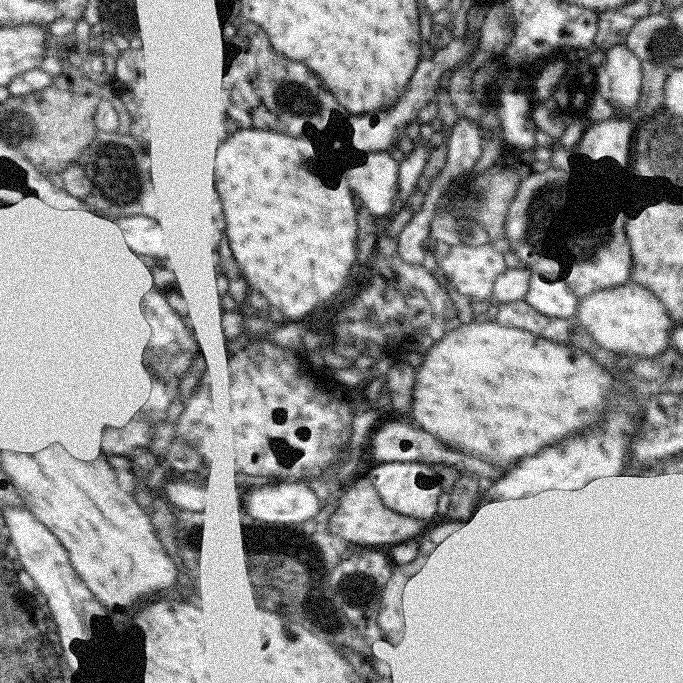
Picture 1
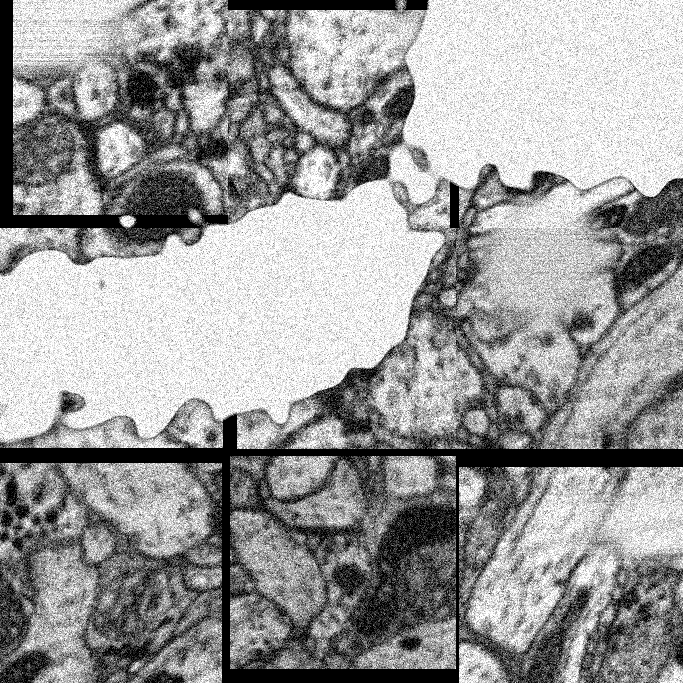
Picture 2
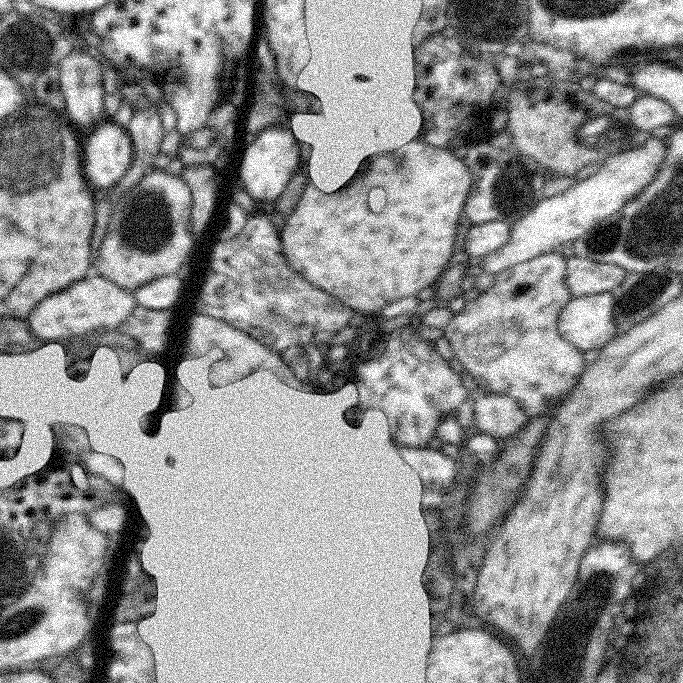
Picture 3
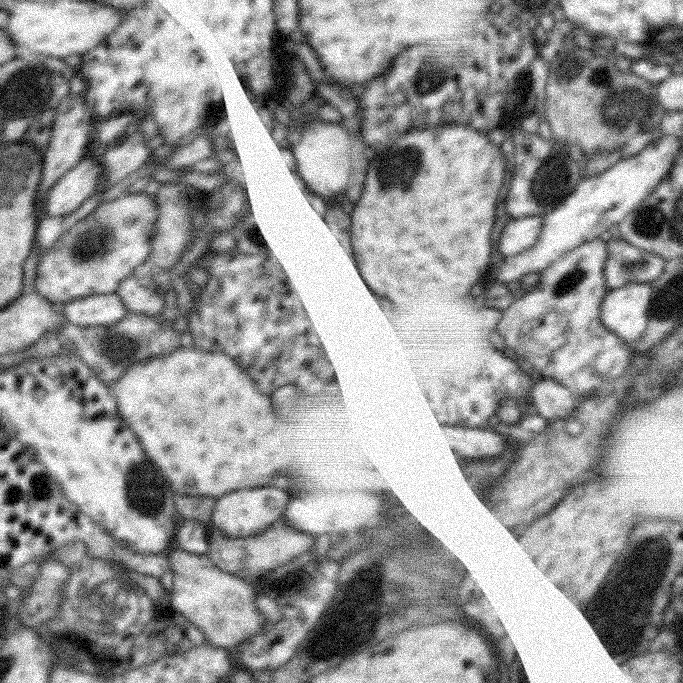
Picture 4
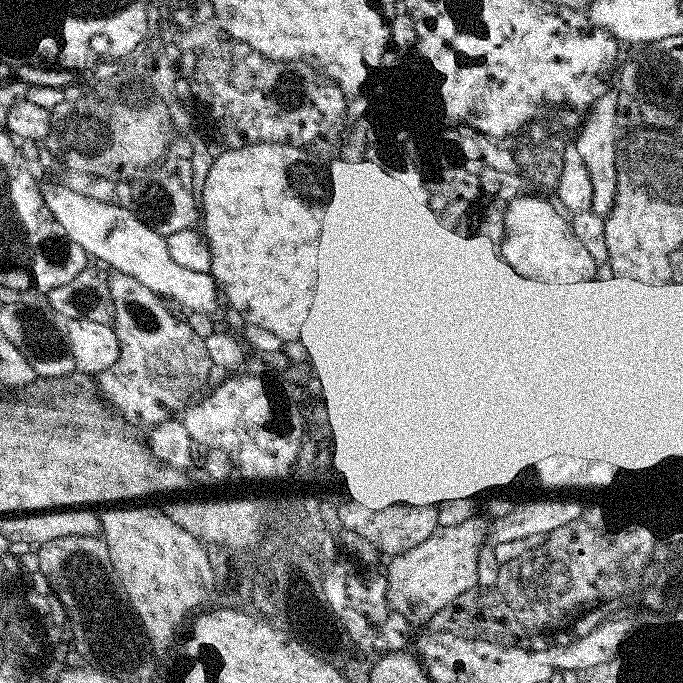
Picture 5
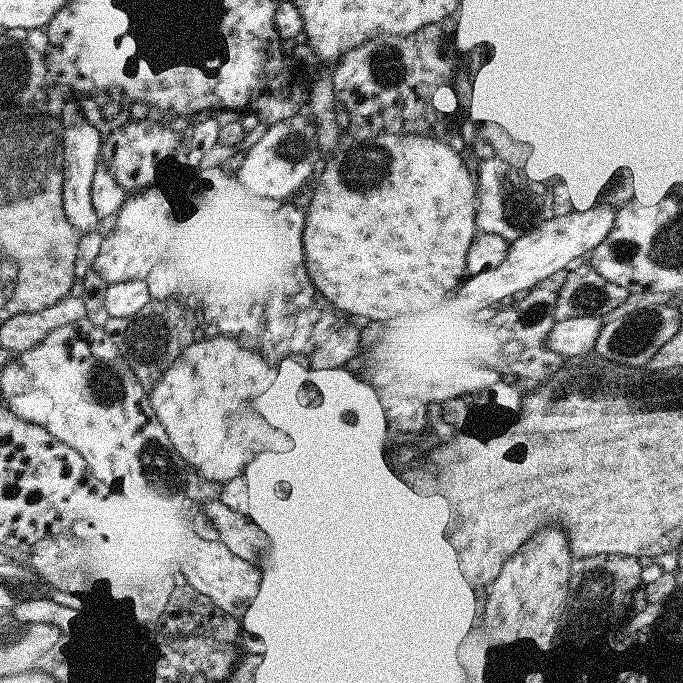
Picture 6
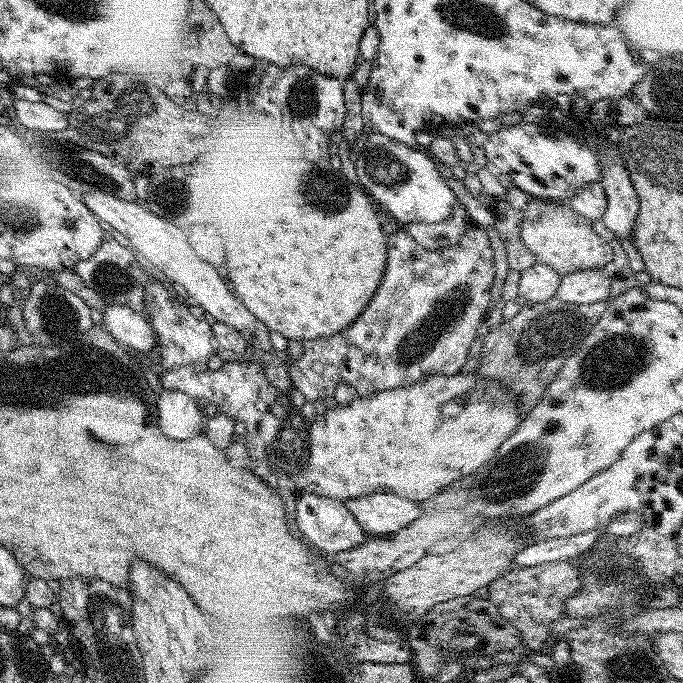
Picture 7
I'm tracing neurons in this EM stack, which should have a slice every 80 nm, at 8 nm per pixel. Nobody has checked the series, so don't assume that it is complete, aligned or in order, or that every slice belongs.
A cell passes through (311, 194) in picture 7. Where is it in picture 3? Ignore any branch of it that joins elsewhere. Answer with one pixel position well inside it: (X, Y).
(374, 229)

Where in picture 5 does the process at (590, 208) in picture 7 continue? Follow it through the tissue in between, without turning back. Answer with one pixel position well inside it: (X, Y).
(576, 187)

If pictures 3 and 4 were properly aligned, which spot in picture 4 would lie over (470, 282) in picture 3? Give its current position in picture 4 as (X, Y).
(513, 281)

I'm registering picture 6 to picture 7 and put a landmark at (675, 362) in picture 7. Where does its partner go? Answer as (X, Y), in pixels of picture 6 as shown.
(49, 384)

